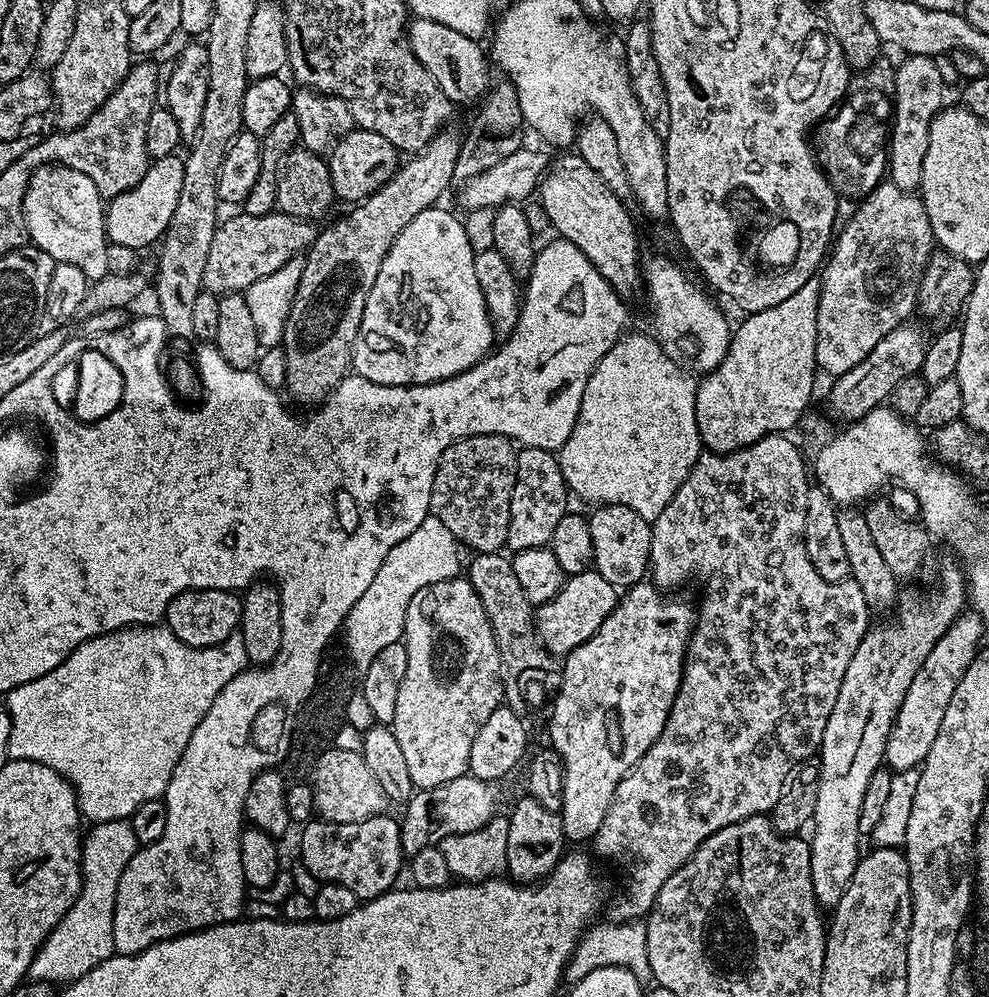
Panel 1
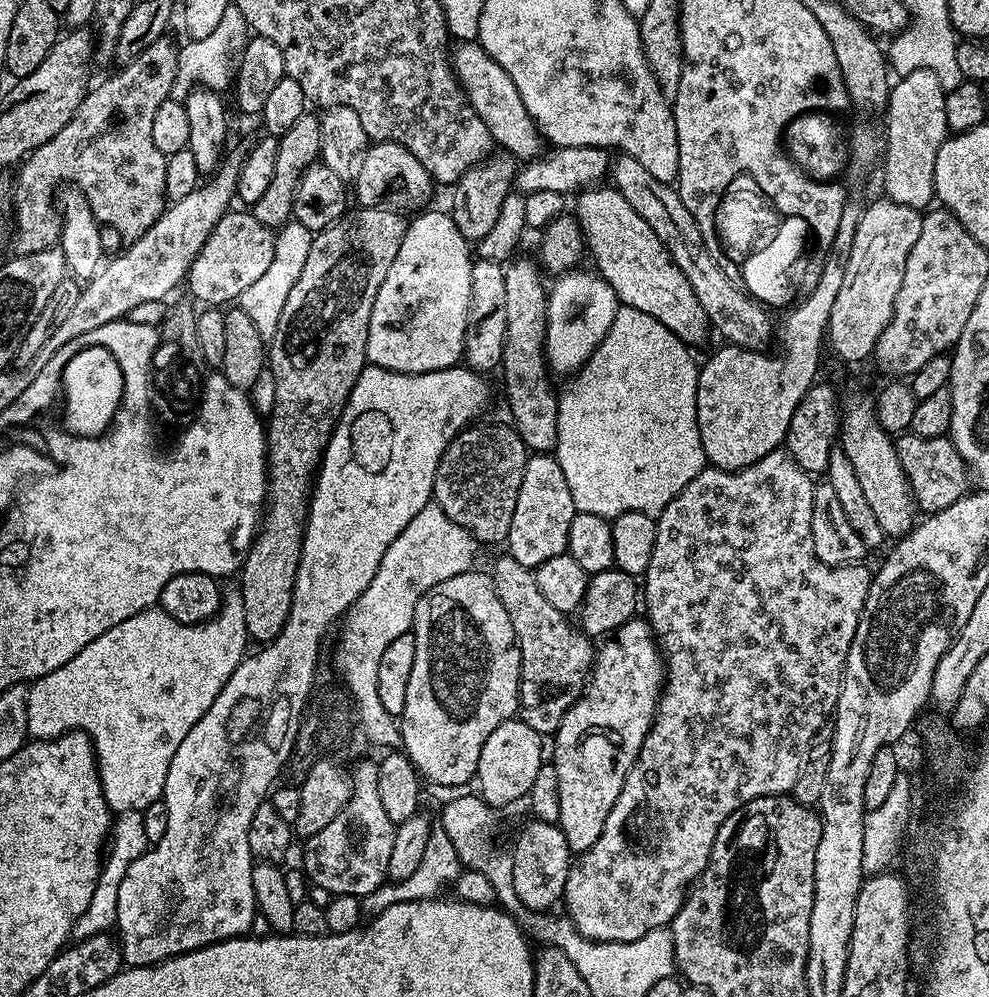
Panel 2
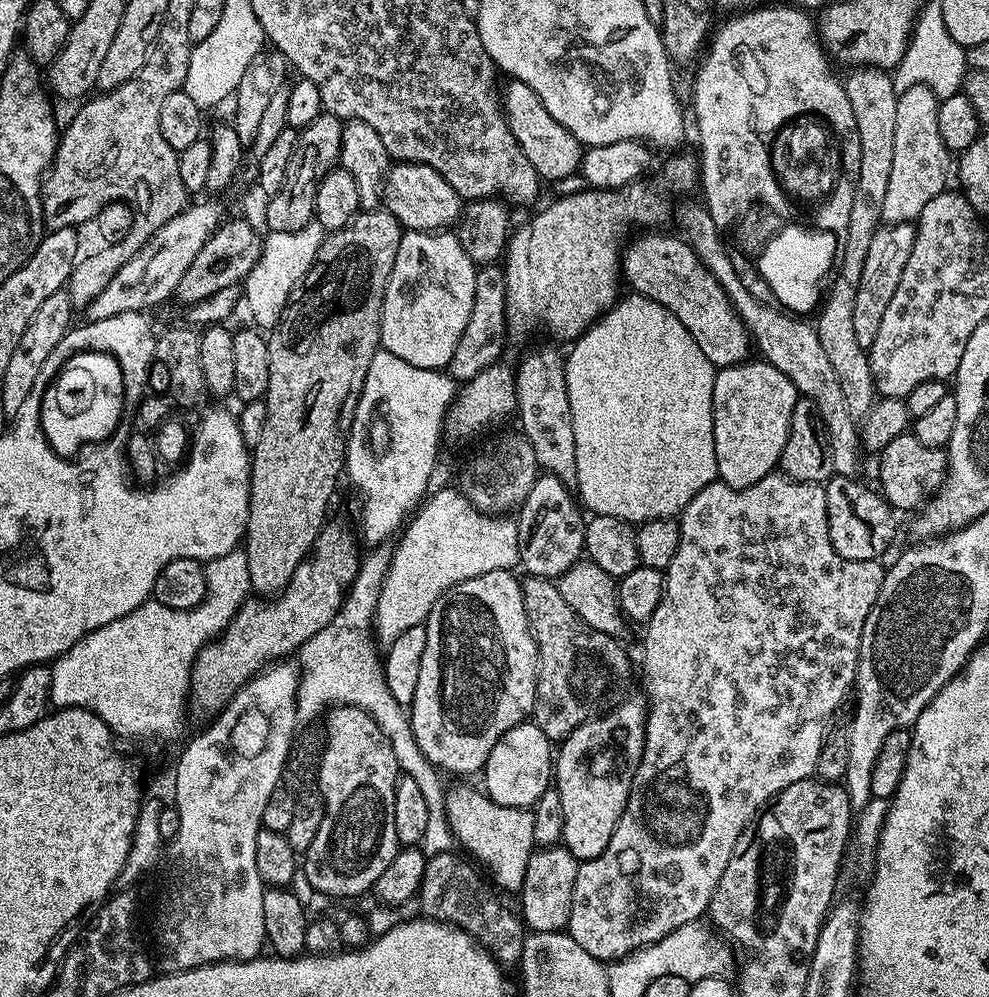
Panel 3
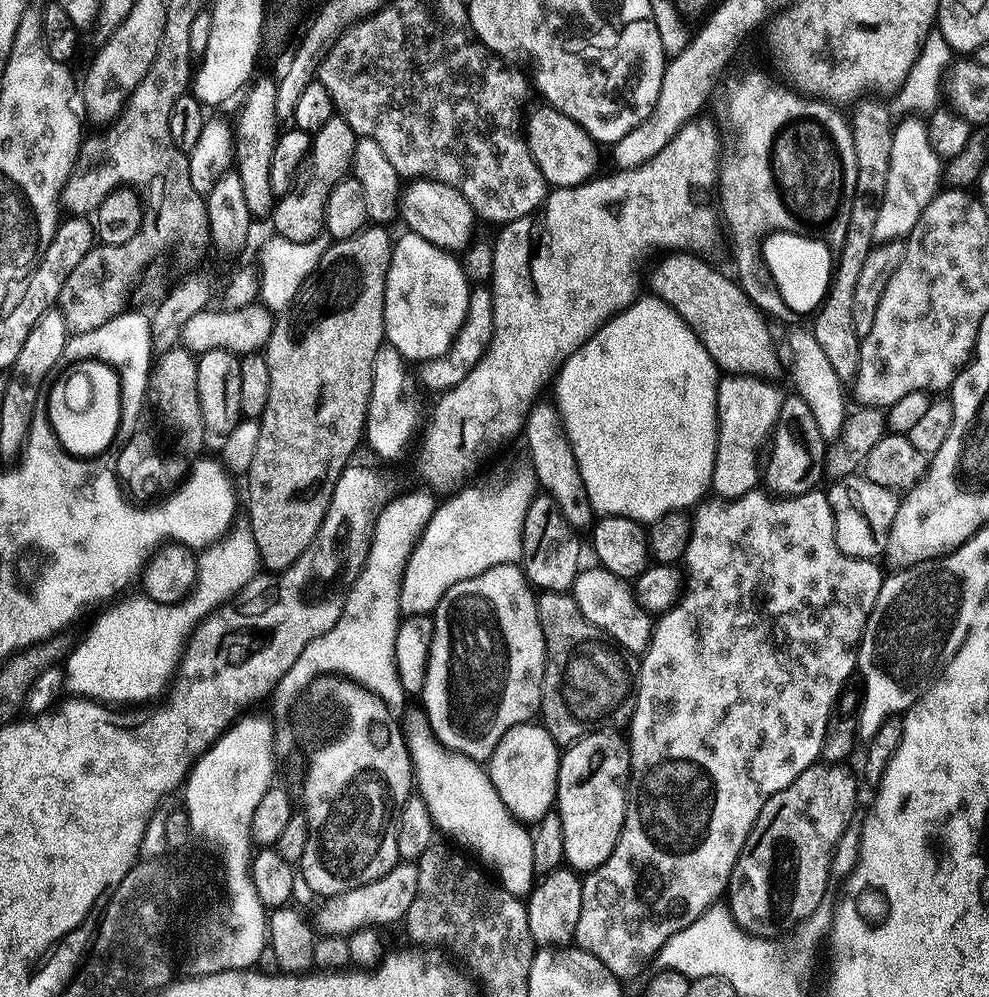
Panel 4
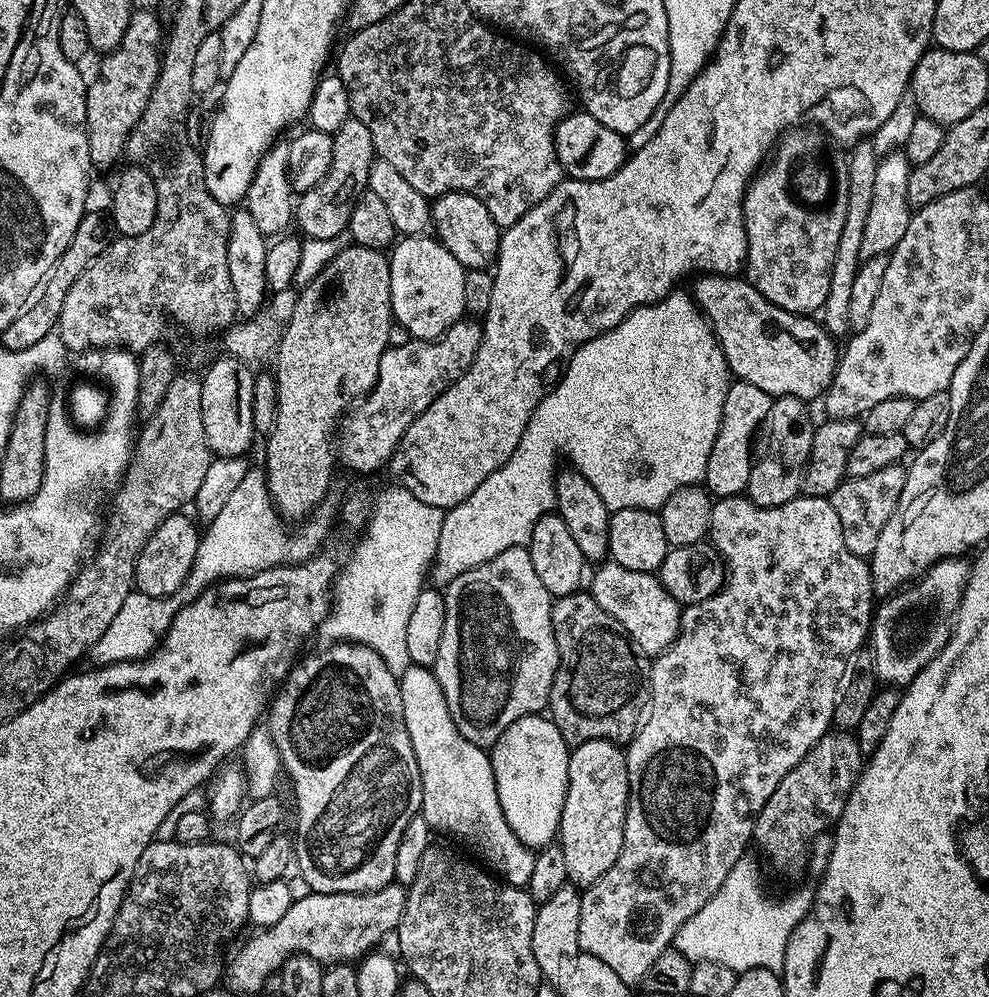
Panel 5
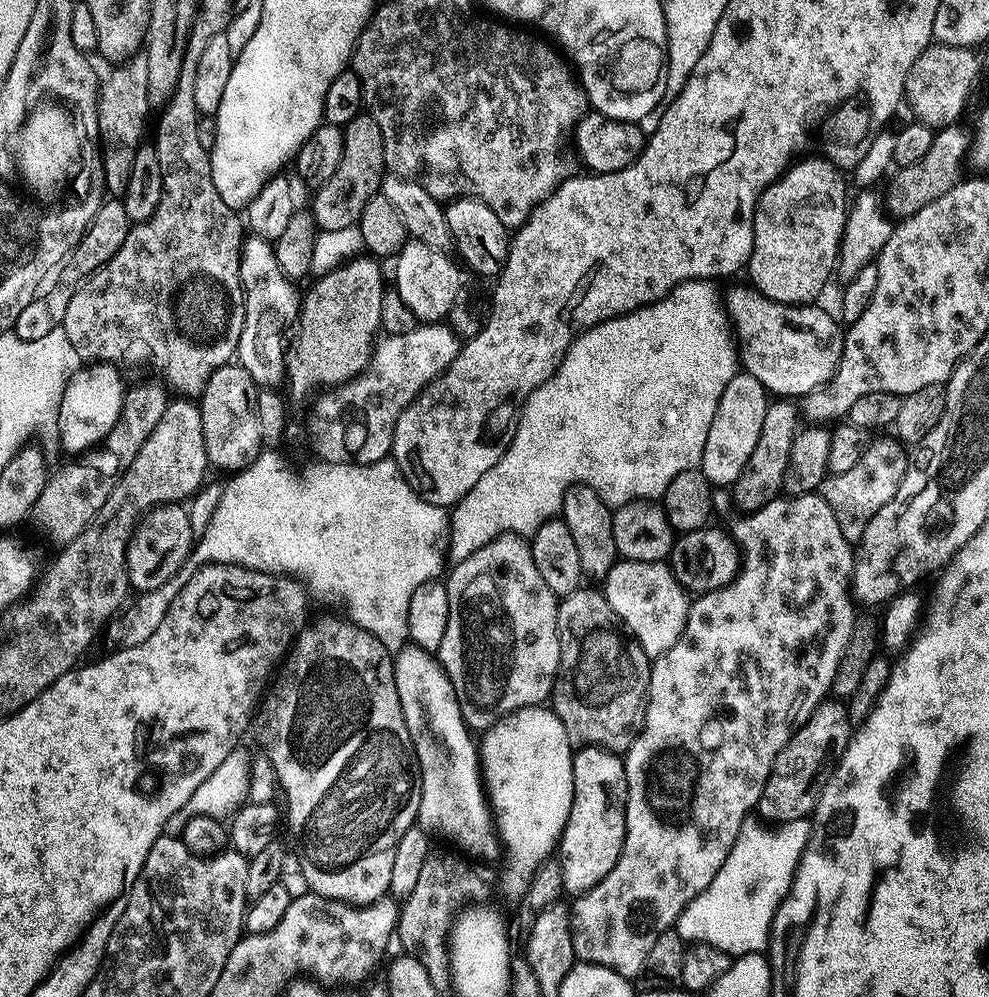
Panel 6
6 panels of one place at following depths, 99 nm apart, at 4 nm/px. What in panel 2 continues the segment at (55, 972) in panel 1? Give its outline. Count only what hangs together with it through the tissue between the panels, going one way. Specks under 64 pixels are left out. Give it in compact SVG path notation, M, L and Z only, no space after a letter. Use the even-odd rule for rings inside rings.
M134 809L117 813L113 819L108 840L108 849L104 863L101 865L99 880L95 886L94 897L90 900L90 906L82 913L73 928L73 935L77 939L96 936L100 932L109 931L116 923L118 906L118 889L126 876L126 871L131 863L137 861L149 848L146 838L146 826L143 811Z

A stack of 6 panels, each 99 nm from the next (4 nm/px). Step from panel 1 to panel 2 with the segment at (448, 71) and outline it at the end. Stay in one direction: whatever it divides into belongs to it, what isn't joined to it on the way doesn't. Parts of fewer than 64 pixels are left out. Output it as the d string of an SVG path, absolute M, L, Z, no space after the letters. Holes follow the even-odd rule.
M478 42L457 43L450 59L460 87L468 96L470 106L474 106L478 118L486 122L493 141L503 151L515 156L517 161L537 159L542 152L542 133L536 128L535 119L526 110L526 102L522 102L522 94L518 94L518 86L514 86L510 74L506 74L506 70L502 70L502 66L498 66L498 62L494 62L494 58Z

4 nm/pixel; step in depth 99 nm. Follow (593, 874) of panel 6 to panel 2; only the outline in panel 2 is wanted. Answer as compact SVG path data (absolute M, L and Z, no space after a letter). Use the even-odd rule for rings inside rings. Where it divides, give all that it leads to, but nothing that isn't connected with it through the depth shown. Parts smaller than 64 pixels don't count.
M647 619L627 620L604 642L605 644L601 648L599 645L595 653L592 674L584 693L576 699L574 706L570 706L570 710L556 727L556 749L550 756L551 763L555 764L558 770L558 826L566 838L568 847L576 854L590 850L590 846L598 842L602 826L606 826L606 818L610 810L614 810L618 794L622 794L626 774L634 766L642 750L642 742L652 725L652 719L656 717L656 705L660 703L660 694L664 686L664 658L660 645L656 643L656 638L652 634L652 625Z

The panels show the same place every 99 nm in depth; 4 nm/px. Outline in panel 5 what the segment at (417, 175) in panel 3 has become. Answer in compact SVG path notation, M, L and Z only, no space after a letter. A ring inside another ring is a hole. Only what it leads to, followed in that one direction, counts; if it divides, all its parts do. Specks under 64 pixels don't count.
M445 192L435 197L432 204L432 222L435 235L445 250L466 270L488 270L500 254L502 230L490 218L490 210L478 198L465 192Z

